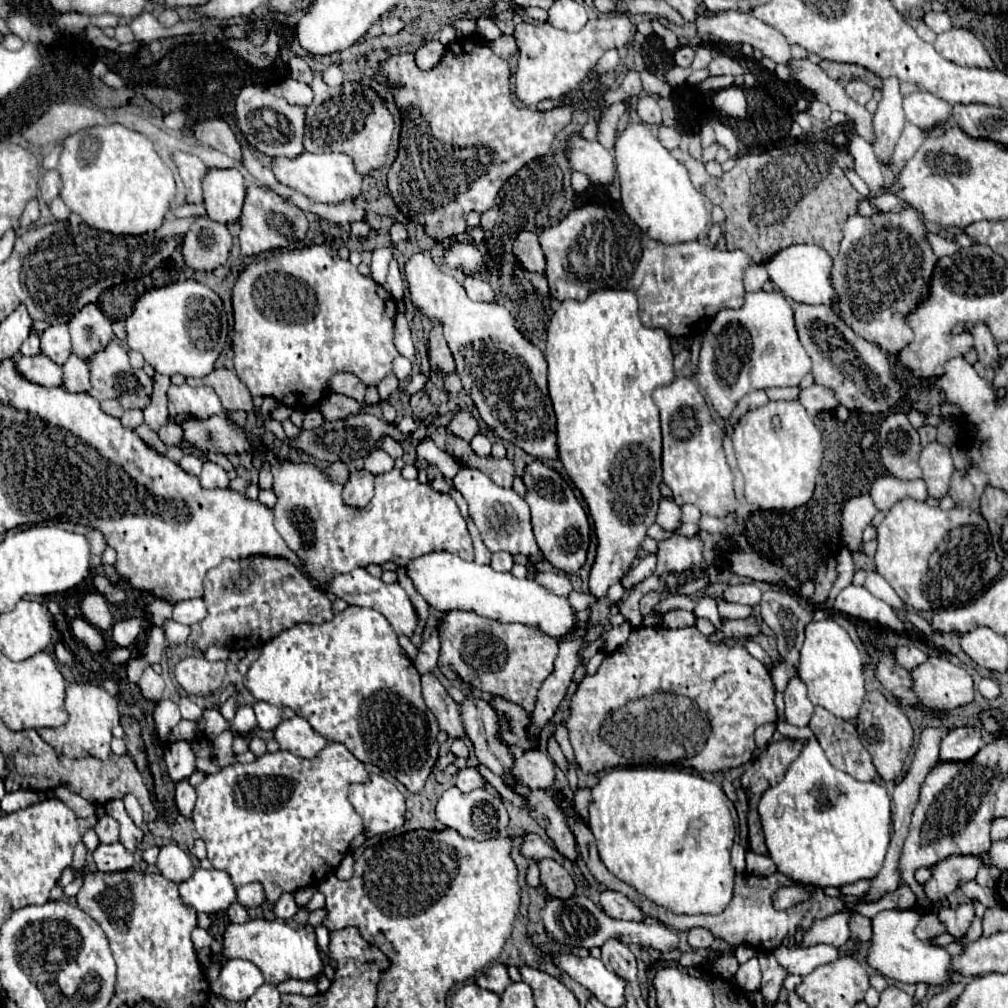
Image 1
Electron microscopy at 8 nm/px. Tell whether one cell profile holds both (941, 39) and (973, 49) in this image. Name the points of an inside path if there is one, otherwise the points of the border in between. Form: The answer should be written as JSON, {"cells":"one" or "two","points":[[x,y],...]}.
{"cells":"one","points":[[957,42]]}

